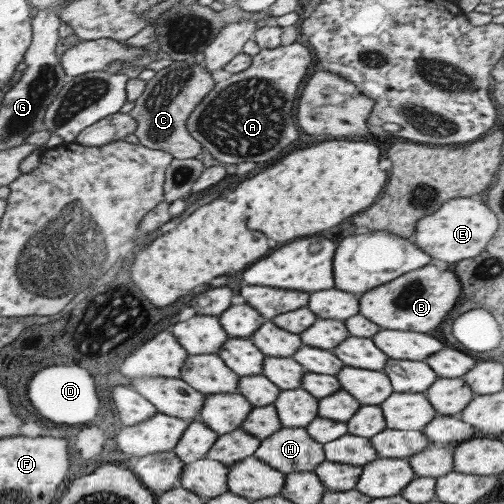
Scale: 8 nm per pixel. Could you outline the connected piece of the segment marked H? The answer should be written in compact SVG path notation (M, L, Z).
M281 427L277 433L263 438L252 456L285 476L299 470L313 470L323 462L321 446L303 428Z

